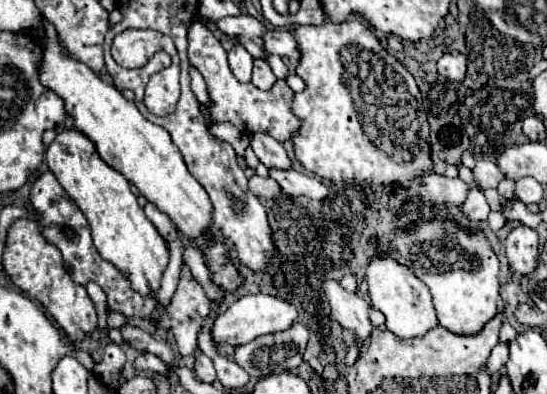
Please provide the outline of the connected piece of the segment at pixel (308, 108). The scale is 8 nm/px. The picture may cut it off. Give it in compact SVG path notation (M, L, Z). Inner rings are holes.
M325 17L325 23L321 27L295 27L293 37L301 47L297 75L307 83L307 89L303 93L297 93L293 101L293 113L303 119L299 135L293 139L293 147L297 159L309 173L329 181L357 179L377 185L391 185L395 191L389 195L387 207L395 217L405 213L423 213L425 207L449 207L461 205L465 201L469 191L467 183L463 183L461 179L447 179L445 175L433 171L433 161L429 155L427 113L421 93L415 93L417 83L413 75L381 47L377 37L365 23L355 19L333 25Z

